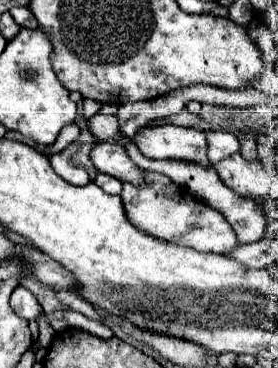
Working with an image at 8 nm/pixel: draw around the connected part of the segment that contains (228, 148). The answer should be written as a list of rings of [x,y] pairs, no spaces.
[[[204,131],[208,139],[208,159],[212,163],[218,163],[220,159],[236,153],[240,149],[238,137],[228,131]]]

